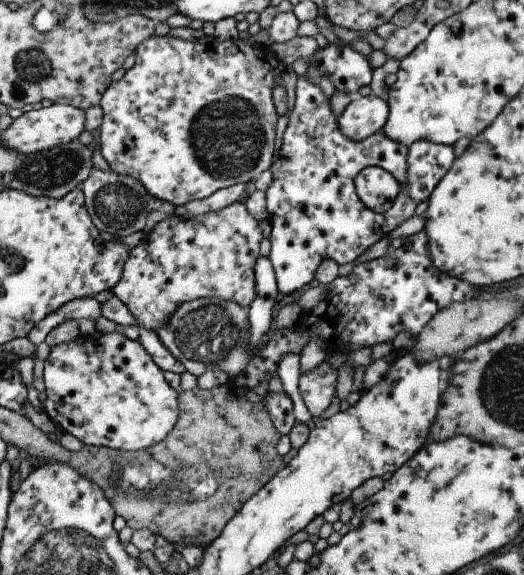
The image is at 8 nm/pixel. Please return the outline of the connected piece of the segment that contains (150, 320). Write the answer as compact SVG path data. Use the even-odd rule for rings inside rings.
M239 202L217 212L197 215L190 219L173 214L159 221L159 224L147 233L146 240L142 239L140 244L130 250L121 278L111 291L131 311L138 326L150 331L165 326L168 319L184 302L201 297L219 297L236 302L248 310L256 293L254 266L261 256L259 243L263 240L263 234L259 223L260 221L247 210L247 207Z

